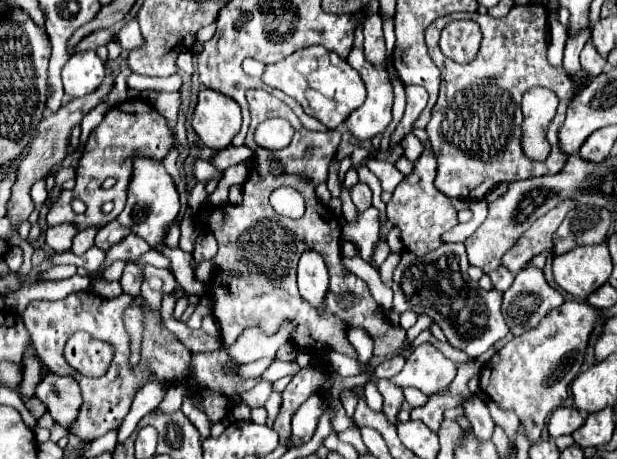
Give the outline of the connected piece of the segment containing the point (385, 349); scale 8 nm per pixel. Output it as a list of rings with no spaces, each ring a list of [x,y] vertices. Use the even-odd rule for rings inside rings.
[[[252,91],[248,93],[248,103],[252,111],[252,123],[248,129],[246,145],[256,153],[254,155],[254,167],[244,183],[244,201],[240,205],[224,205],[222,209],[206,211],[206,225],[214,233],[218,241],[218,253],[214,257],[216,267],[220,269],[210,285],[210,299],[214,303],[212,313],[222,329],[222,347],[212,352],[194,353],[190,359],[190,375],[196,383],[202,383],[210,389],[226,389],[228,395],[242,395],[244,391],[250,391],[258,379],[244,379],[236,371],[236,361],[228,357],[228,349],[240,333],[248,327],[260,327],[266,335],[274,335],[284,319],[294,319],[298,323],[296,333],[292,335],[292,343],[298,347],[306,347],[314,353],[324,353],[328,347],[356,359],[356,351],[350,345],[346,331],[350,327],[362,327],[372,339],[374,339],[374,355],[406,355],[410,349],[406,343],[406,331],[400,327],[390,327],[386,319],[382,317],[380,307],[376,305],[368,285],[358,279],[356,275],[344,271],[342,267],[342,253],[340,253],[340,223],[330,213],[326,205],[322,205],[316,195],[314,187],[322,183],[328,177],[328,165],[338,151],[340,143],[340,131],[308,131],[302,127],[302,123],[296,119],[294,111],[270,95],[266,91]],[[266,95],[266,97],[256,97]],[[270,117],[284,117],[288,119],[296,133],[294,141],[280,151],[262,149],[254,141],[256,127]],[[270,159],[278,159],[286,167],[286,177],[272,177],[268,173]],[[300,177],[310,177],[312,183],[304,183]],[[288,185],[300,191],[306,203],[306,213],[300,219],[290,219],[278,215],[268,197],[270,193],[280,187]],[[314,249],[318,251],[328,267],[330,273],[330,287],[328,297],[334,297],[336,301],[326,301],[324,307],[312,307],[308,301],[304,301],[298,293],[296,285],[296,265],[304,251]],[[236,273],[242,273],[240,277]]]

